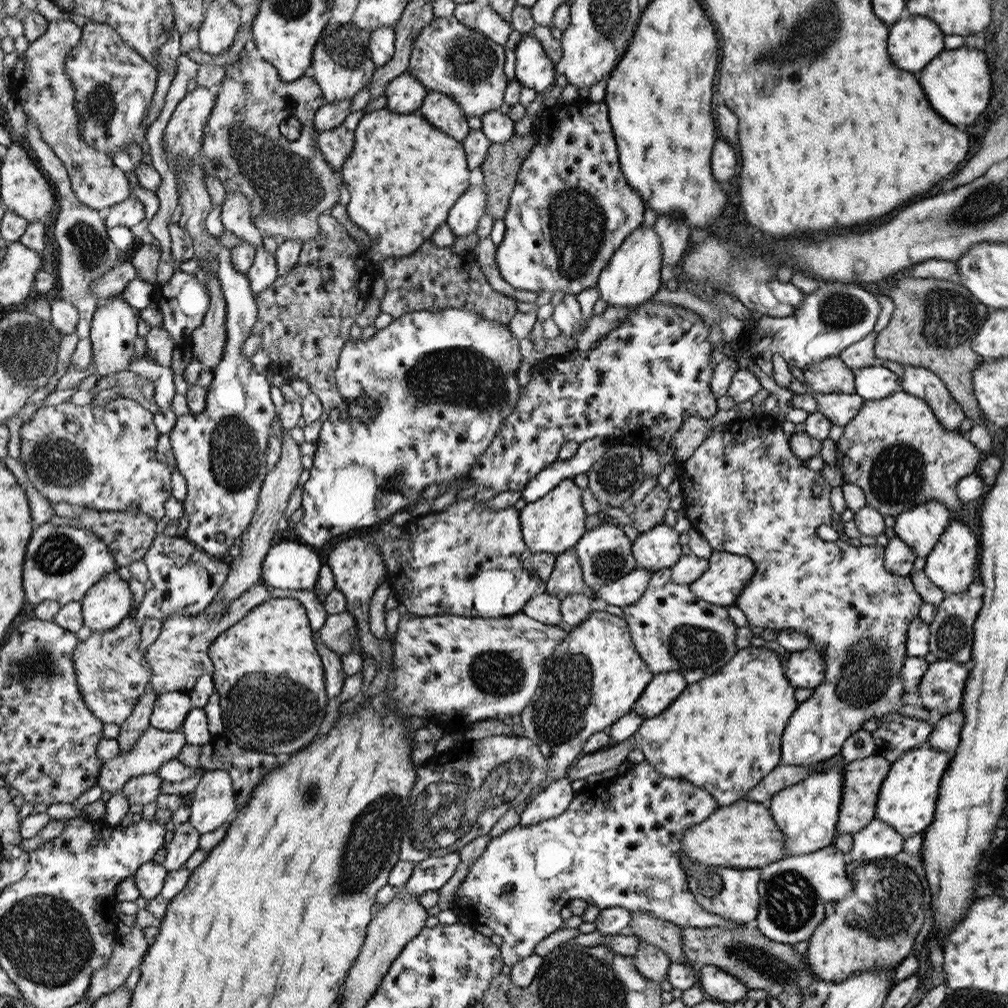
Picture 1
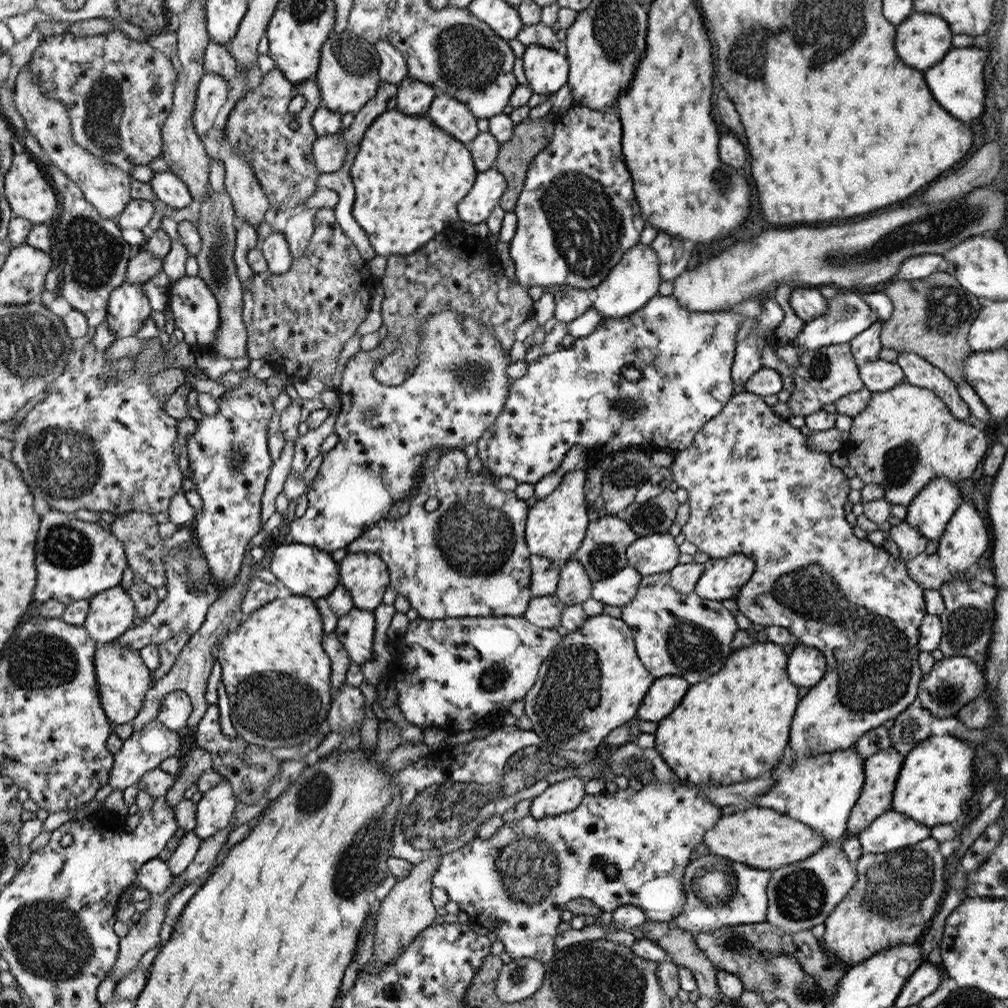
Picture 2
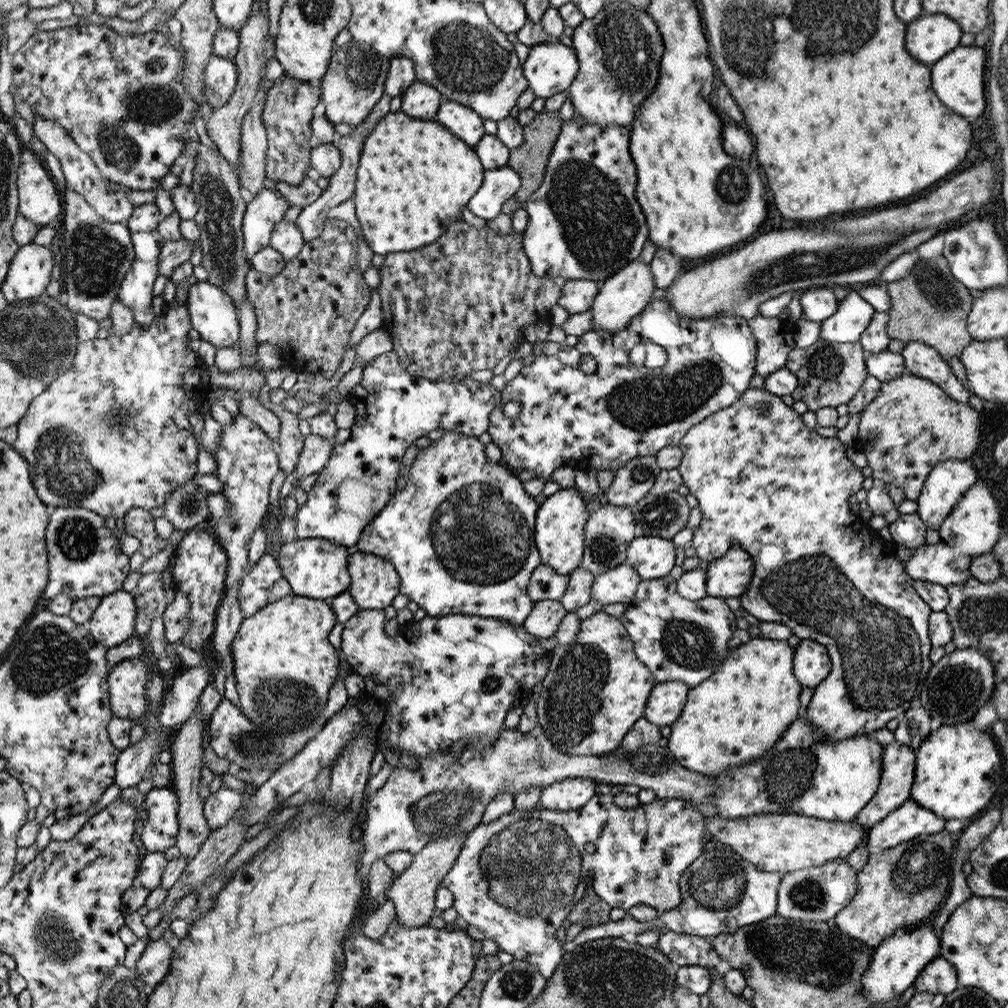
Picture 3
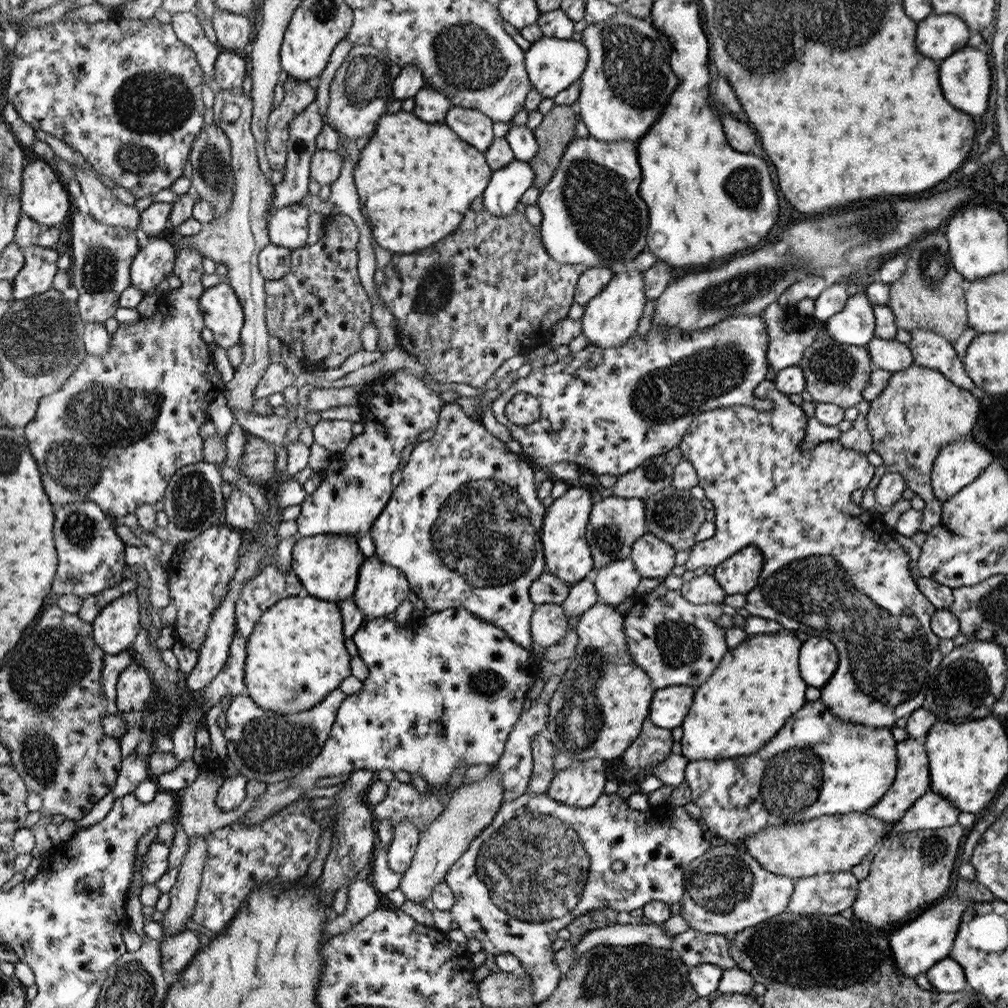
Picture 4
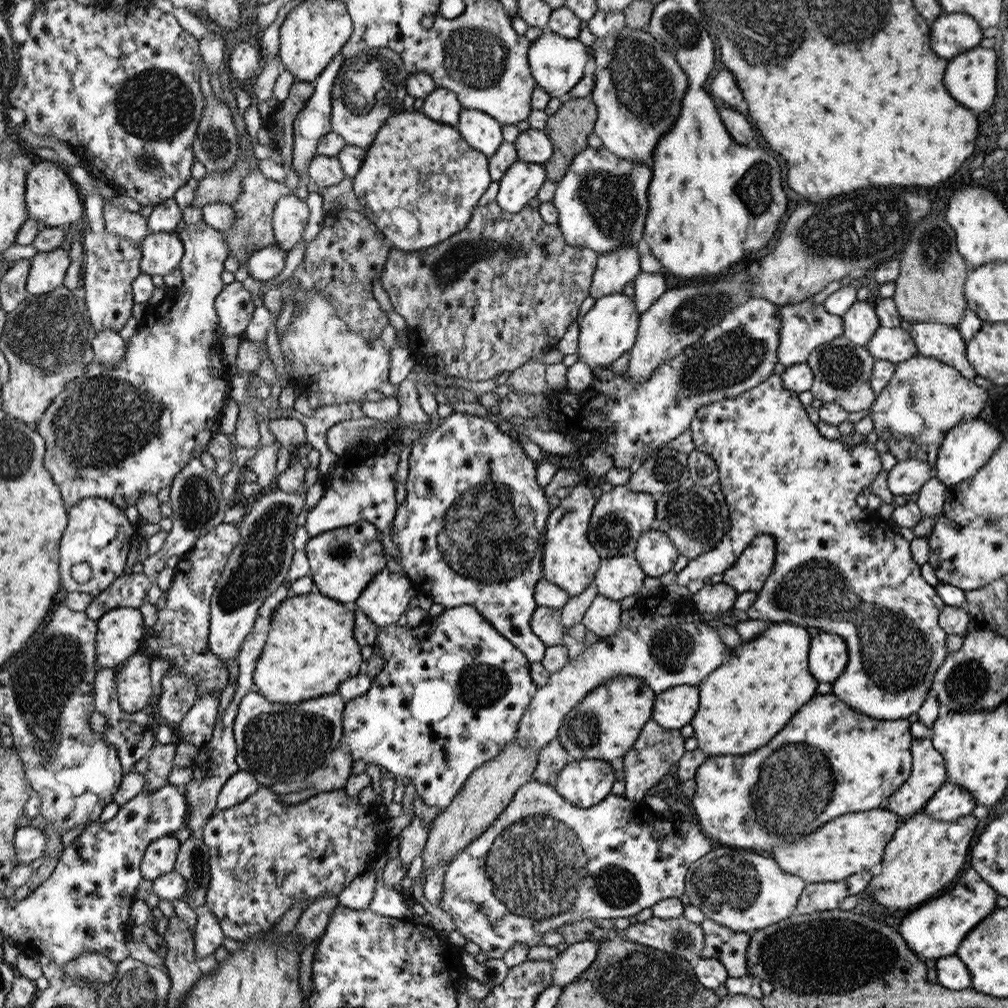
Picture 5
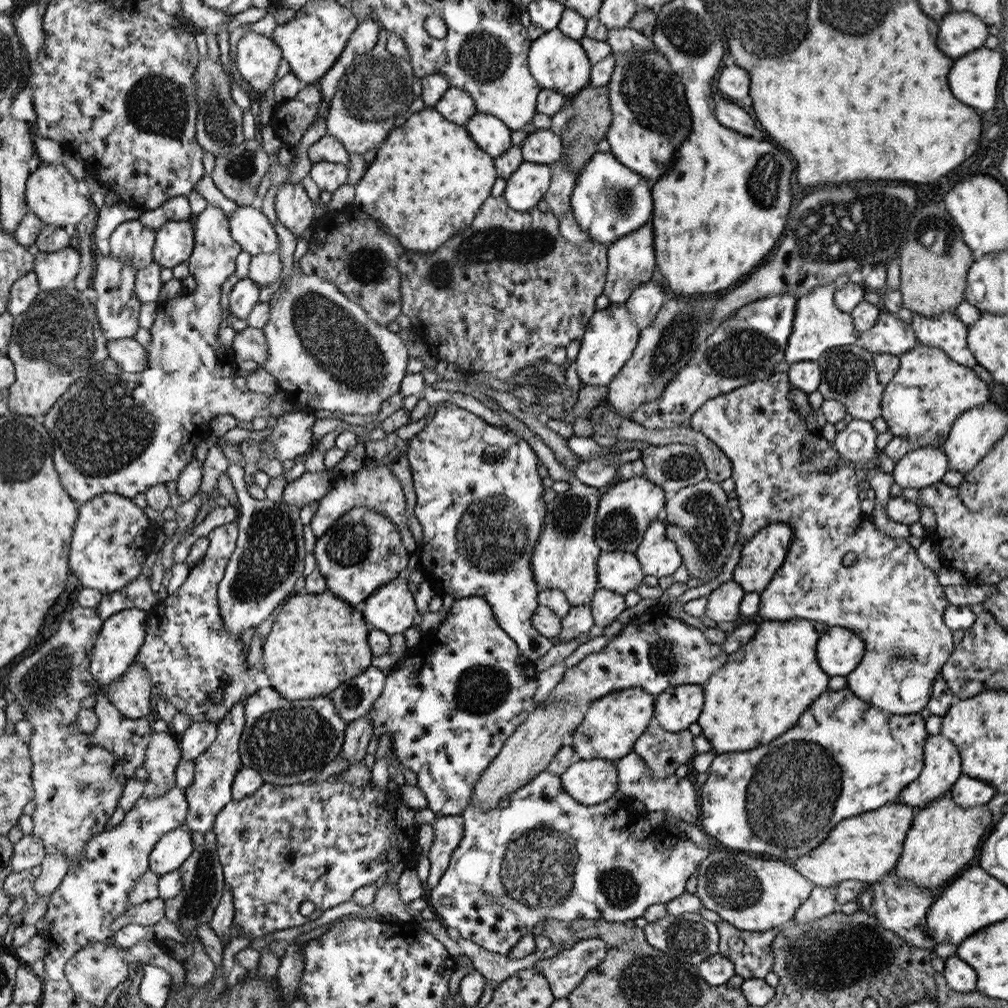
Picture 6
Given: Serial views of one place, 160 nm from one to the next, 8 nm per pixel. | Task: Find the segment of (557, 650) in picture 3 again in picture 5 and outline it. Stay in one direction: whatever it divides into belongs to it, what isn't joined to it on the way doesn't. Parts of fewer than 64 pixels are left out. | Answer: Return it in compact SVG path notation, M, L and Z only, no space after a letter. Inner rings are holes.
M598 594L585 612L581 623L590 632L597 634L599 640L602 641L604 638L617 634L617 630L620 628L620 614L622 613L620 601ZM616 677L604 681L569 712L558 739L574 761L596 759L611 763L623 758L651 720L654 696L654 690L641 678Z

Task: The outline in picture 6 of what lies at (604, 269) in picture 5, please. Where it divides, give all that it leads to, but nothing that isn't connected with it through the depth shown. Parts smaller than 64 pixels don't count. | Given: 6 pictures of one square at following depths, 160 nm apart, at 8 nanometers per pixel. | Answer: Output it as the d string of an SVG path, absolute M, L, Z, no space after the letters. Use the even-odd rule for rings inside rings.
M650 221L633 233L627 234L620 240L607 247L607 271L604 295L614 305L625 305L638 286L645 285L652 278L652 272L657 265L654 254L654 233Z

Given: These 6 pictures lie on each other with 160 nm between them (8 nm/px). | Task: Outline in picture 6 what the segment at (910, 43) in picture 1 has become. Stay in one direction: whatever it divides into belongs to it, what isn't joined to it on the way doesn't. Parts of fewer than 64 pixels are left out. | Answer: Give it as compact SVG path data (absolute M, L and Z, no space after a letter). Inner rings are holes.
M951 10L940 20L938 28L938 48L950 58L960 58L984 46L989 34L989 25L968 11Z

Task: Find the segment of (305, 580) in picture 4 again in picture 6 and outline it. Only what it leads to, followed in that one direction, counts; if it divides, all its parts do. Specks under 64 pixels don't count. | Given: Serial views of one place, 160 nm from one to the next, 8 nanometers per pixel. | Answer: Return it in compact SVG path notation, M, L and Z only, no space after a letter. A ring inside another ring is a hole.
M367 506L354 508L317 539L314 549L317 570L326 579L327 590L354 605L362 605L382 585L399 577L408 568L408 553L404 549L396 525Z

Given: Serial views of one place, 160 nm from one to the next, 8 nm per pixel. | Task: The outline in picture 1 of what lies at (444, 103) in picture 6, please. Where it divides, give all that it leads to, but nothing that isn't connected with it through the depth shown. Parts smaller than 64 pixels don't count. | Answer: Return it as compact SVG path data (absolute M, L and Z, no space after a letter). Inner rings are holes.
M404 72L386 86L387 108L395 113L417 112L428 91L412 74Z

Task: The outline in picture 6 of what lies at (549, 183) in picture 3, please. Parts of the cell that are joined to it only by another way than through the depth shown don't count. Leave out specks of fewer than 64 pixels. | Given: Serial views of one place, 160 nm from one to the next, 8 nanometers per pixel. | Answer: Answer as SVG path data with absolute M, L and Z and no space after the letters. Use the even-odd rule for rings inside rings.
M598 151L577 174L571 206L578 226L594 241L609 246L652 220L652 187L646 178L630 170L615 155Z

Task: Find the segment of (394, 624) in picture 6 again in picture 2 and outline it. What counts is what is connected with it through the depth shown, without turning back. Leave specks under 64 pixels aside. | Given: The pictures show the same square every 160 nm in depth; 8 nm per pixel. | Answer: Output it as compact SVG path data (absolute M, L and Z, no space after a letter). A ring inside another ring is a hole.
M344 552L339 568L340 584L350 593L356 609L373 612L383 603L383 594L392 585L392 576L380 555Z

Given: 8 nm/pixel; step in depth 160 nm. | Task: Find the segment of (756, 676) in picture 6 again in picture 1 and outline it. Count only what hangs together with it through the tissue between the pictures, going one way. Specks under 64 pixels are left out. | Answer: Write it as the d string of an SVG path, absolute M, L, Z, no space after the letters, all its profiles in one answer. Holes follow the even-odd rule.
M750 644L746 648L740 648L725 666L726 668L722 668L722 674L712 674L702 682L690 684L690 690L686 690L686 694L682 694L682 698L678 698L678 702L674 702L674 706L670 706L666 714L660 713L658 718L644 719L638 730L627 740L614 747L577 758L564 778L572 782L586 780L592 774L617 769L626 761L628 752L640 750L644 753L645 760L661 771L662 775L687 781L707 790L717 800L718 805L734 805L745 799L746 794L780 764L780 736L783 736L786 722L799 704L794 700L794 688L782 672L778 654L771 649Z

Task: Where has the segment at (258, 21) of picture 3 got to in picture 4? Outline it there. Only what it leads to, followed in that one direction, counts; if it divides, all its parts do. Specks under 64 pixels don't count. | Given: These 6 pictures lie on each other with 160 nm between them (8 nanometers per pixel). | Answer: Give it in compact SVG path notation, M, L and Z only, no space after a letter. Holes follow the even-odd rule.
M229 90L215 91L213 105L213 122L220 127L228 137L232 148L232 167L234 178L233 202L228 214L224 215L216 224L203 223L202 230L191 237L176 239L175 251L191 246L199 250L206 258L227 266L228 273L225 280L236 292L244 310L244 326L240 332L239 345L244 351L244 360L235 369L232 380L227 382L224 396L229 407L234 411L254 412L255 388L258 381L265 374L270 362L268 360L269 333L266 324L266 291L265 278L259 269L258 257L260 251L270 243L267 218L273 201L273 186L262 173L256 157L257 142L251 131L253 102L251 98Z

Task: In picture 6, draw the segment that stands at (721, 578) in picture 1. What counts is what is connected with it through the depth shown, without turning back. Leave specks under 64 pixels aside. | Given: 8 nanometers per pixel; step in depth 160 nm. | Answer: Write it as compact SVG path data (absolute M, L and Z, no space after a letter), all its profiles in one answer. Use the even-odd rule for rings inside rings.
M773 522L765 526L748 542L741 545L741 556L732 572L732 580L740 582L745 592L761 593L768 588L784 564L792 540L793 530L785 522Z

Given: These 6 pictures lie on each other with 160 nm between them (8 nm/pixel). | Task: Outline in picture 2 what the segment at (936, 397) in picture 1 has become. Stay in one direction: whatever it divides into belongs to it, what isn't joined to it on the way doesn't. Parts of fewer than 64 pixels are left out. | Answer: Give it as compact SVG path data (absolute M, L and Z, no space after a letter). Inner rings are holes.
M908 352L900 353L896 364L902 369L906 382L937 394L946 403L954 418L970 420L969 406L959 395L958 386L945 375L944 371L928 363L920 355Z

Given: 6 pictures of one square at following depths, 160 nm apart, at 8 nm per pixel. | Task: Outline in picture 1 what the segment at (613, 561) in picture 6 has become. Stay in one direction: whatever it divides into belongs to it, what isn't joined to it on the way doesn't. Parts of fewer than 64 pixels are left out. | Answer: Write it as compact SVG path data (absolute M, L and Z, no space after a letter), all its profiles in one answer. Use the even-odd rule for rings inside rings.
M635 569L626 577L619 578L600 590L596 590L594 596L603 598L612 606L624 608L636 604L651 581L652 573L648 570Z

